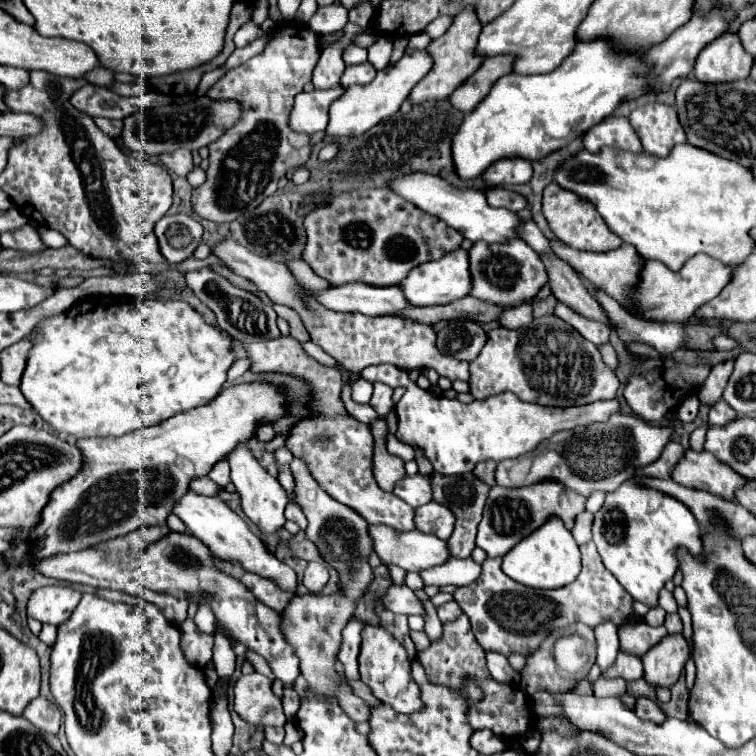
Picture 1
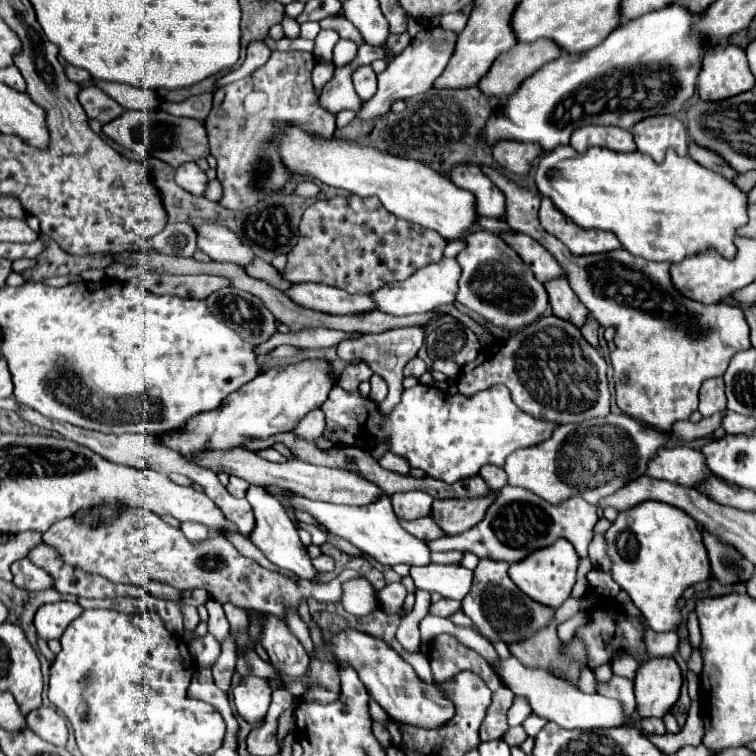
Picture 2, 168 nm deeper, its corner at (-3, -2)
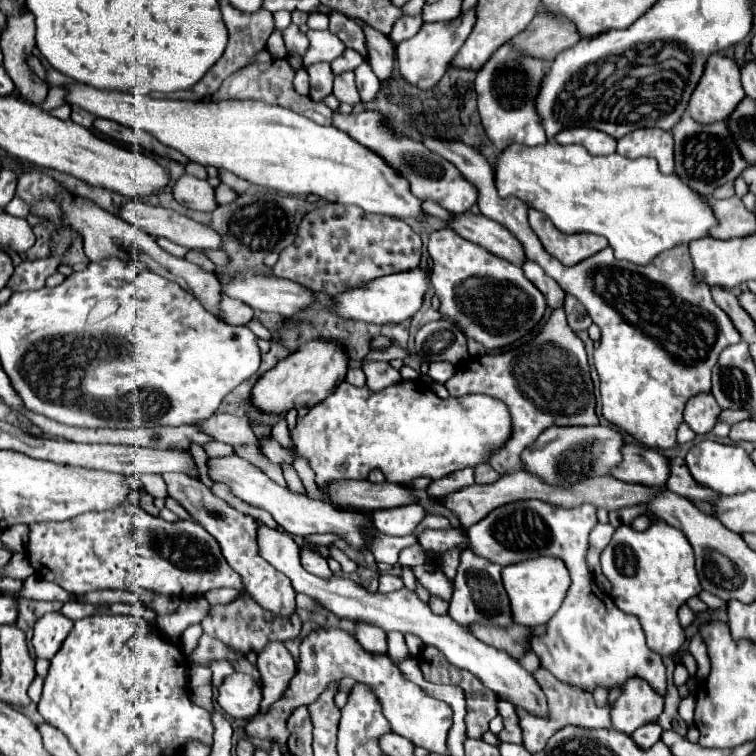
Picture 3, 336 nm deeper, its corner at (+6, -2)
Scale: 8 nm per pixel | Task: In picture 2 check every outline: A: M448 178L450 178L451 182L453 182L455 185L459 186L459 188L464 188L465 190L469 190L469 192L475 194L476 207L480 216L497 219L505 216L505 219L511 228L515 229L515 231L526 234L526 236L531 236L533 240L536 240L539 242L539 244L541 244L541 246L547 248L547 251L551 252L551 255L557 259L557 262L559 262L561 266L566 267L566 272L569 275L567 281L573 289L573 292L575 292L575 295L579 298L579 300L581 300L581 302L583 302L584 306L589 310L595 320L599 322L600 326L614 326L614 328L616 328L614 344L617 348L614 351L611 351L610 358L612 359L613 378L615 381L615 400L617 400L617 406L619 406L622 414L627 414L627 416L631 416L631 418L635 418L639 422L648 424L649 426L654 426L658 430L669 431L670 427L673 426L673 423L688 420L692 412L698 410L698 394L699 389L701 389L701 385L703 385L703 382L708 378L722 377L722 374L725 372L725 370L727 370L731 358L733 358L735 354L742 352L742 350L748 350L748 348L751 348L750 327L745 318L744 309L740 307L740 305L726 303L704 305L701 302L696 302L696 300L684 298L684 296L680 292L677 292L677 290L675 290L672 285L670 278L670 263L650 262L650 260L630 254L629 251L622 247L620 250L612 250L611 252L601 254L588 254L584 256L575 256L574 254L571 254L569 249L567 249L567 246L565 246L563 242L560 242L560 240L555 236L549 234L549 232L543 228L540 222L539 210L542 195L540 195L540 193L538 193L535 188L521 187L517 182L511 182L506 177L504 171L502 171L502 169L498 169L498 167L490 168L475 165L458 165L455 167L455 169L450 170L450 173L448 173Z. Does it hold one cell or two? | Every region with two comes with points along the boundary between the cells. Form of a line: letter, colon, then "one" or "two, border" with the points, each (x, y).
A: two, border (482, 167), (481, 170), (504, 195), (505, 215)

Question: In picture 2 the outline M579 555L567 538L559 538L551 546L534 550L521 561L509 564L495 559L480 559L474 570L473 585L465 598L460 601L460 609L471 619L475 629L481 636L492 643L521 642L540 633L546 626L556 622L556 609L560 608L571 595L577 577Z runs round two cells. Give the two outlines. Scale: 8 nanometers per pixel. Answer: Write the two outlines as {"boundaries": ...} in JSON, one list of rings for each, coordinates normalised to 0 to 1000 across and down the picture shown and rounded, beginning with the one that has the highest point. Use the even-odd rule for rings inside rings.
{"boundaries":[[[[739,712],[729,722],[706,728],[689,742],[676,745],[672,753],[673,765],[700,791],[728,804],[738,806],[755,787],[763,763],[766,734],[750,712]]],[[[635,739],[634,747],[627,754],[626,774],[615,791],[608,795],[608,806],[623,819],[628,832],[636,841],[651,851],[661,848],[671,853],[702,844],[702,841],[714,837],[722,828],[730,827],[738,817],[734,804],[728,804],[722,799],[700,791],[677,770],[672,761],[673,747],[672,743],[655,742],[655,739]]]]}

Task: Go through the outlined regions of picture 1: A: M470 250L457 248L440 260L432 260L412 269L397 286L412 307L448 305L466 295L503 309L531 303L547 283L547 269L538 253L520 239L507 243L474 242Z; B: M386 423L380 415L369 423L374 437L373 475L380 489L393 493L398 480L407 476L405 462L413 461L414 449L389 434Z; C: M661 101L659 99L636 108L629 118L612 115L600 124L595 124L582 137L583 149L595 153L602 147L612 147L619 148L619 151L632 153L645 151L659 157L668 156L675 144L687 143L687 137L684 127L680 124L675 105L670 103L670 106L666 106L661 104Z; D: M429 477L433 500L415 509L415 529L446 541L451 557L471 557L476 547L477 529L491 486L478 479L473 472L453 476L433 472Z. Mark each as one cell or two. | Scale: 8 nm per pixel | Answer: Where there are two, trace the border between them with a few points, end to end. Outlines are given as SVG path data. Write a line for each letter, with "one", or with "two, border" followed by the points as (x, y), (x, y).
A: two, border (467, 251), (468, 271), (471, 282), (469, 294)
B: two, border (388, 433), (386, 449), (404, 463)
C: two, border (629, 118), (629, 124), (639, 138), (643, 150)
D: two, border (433, 500), (445, 505), (455, 518), (453, 530), (446, 541)

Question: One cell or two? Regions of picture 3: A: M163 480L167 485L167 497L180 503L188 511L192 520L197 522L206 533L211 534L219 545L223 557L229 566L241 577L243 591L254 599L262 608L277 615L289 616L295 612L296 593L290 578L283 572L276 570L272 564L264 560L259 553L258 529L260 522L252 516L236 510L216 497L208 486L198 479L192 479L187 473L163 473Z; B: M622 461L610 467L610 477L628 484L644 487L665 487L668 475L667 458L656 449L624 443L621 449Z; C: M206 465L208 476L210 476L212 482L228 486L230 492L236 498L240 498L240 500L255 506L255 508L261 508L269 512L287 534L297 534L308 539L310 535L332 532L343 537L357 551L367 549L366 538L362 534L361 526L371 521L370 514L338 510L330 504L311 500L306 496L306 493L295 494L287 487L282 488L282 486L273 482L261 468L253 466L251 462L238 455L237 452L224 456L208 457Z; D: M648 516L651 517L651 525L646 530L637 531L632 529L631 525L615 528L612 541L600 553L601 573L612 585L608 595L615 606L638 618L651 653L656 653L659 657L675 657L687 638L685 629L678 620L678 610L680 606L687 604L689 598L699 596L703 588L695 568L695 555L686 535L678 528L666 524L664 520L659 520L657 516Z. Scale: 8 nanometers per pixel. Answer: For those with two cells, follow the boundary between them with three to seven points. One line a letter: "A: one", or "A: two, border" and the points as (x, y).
A: one
B: one
C: one
D: one

